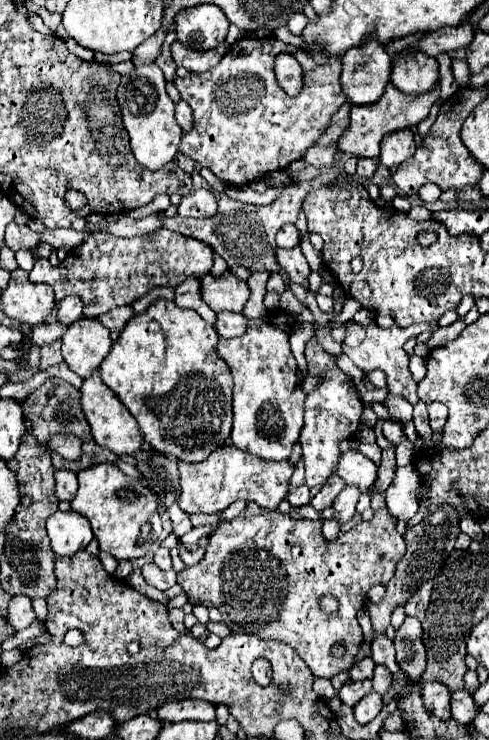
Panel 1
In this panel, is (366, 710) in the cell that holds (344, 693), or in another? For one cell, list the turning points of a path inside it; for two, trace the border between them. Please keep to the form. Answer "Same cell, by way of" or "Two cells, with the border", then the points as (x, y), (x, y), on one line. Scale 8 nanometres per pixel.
Two cells, with the border (353, 707), (355, 707), (355, 704), (359, 702), (359, 700), (363, 698), (363, 696), (366, 696), (367, 694), (370, 694), (373, 691)

